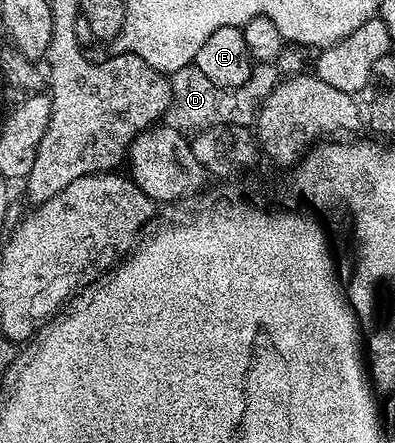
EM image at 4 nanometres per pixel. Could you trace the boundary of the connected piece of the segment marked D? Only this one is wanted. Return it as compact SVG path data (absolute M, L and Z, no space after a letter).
M295 45L283 49L279 63L258 63L250 71L250 78L236 89L218 87L211 83L195 65L185 65L179 71L172 73L170 78L170 107L166 109L163 124L187 135L193 135L200 130L211 129L214 126L232 125L234 128L247 128L257 120L257 112L270 94L281 75L278 67L284 73L301 74L306 63L314 63L321 53L319 45Z

